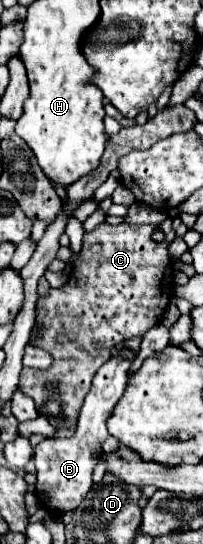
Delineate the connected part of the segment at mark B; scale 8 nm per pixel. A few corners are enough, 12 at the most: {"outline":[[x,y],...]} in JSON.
{"outline":[[121,348],[93,378],[71,440],[35,446],[35,494],[75,510],[109,436],[135,350]]}

